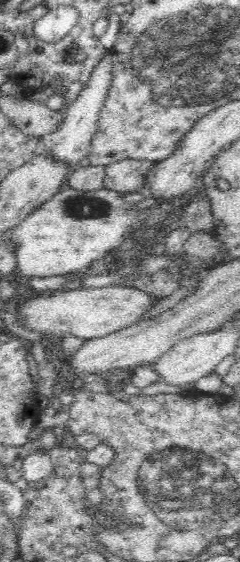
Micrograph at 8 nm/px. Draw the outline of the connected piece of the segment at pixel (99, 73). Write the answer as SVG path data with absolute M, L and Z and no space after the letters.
M108 50L94 68L92 77L83 92L79 95L79 98L74 103L70 103L68 108L64 109L65 120L58 126L57 132L53 134L52 148L48 153L51 158L68 164L70 167L76 167L82 158L89 156L91 142L97 132L97 121L99 120L100 110L102 110L104 100L108 96L113 78L114 64L112 51Z

